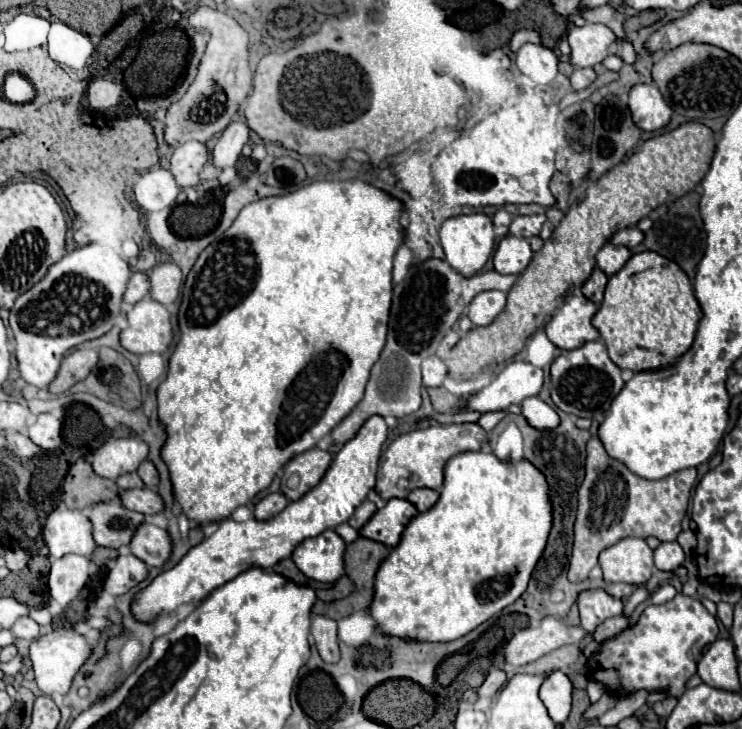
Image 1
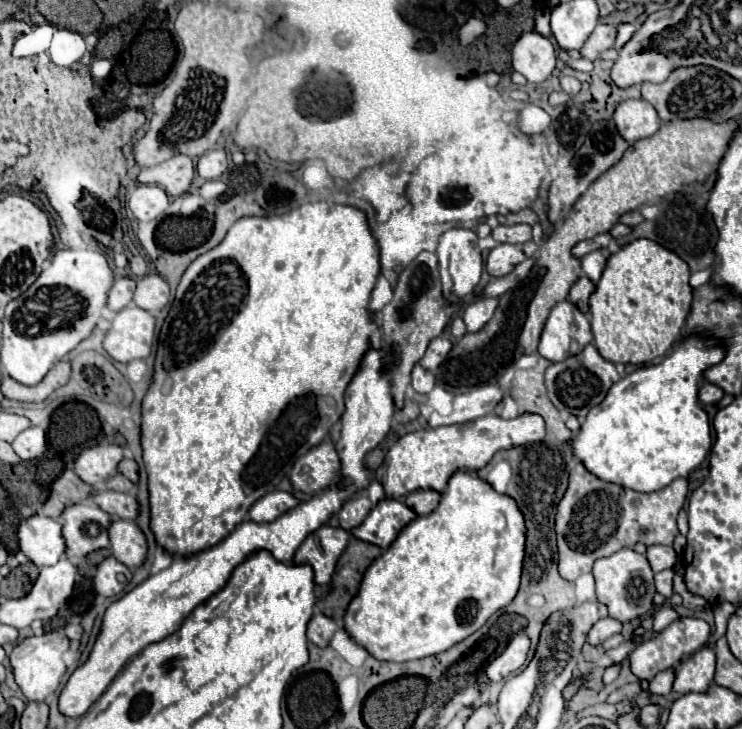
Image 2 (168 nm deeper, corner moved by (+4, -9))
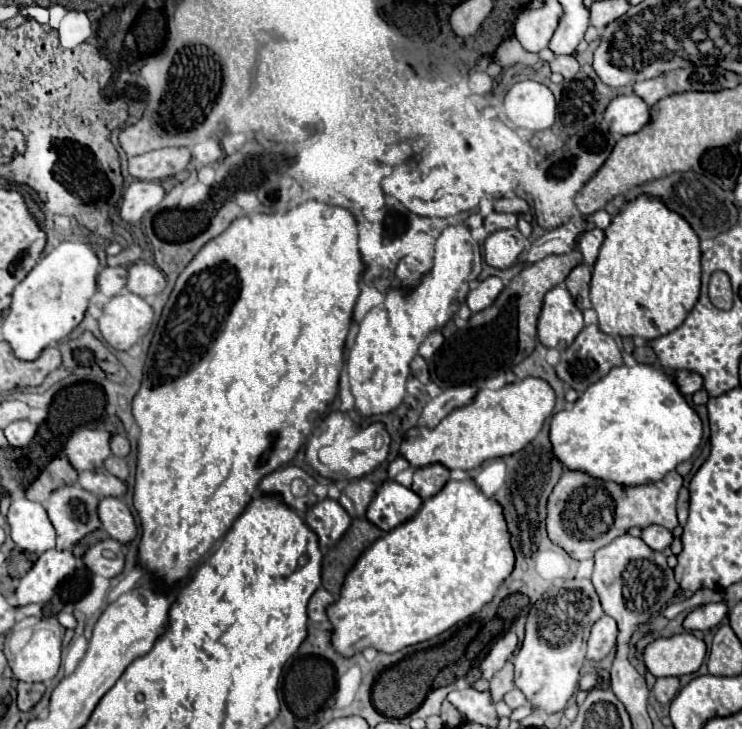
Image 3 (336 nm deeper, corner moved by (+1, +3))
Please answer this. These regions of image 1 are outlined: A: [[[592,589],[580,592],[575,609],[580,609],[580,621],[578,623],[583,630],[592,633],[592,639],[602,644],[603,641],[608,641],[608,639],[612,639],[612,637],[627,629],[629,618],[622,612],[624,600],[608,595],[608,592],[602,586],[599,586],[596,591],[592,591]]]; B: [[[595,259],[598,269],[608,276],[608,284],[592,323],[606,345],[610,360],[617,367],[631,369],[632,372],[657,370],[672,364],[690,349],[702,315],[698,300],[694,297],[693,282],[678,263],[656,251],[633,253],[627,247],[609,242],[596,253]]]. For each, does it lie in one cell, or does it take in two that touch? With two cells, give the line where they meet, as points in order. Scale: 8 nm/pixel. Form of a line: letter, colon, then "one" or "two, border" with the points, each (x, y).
A: two, border (622, 614), (606, 618), (592, 633)
B: two, border (633, 253), (615, 273), (608, 277)

